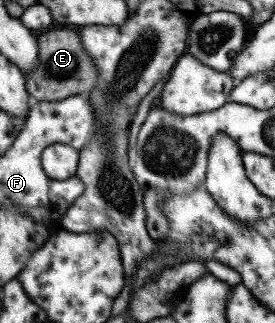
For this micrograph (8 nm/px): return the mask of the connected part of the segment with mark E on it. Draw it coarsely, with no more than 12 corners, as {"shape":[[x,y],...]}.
{"shape":[[38,32],[24,76],[31,100],[57,102],[95,87],[79,32]]}

